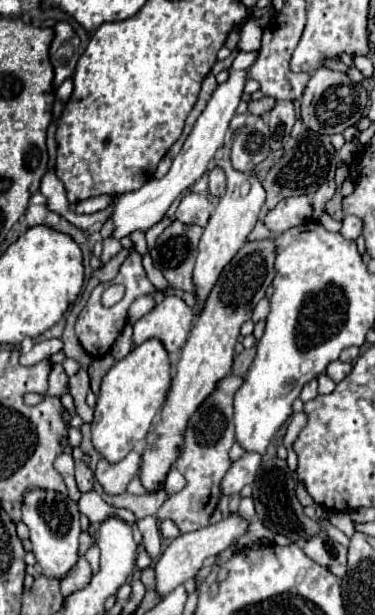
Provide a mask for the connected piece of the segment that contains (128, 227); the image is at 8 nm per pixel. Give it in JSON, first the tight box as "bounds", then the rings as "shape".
{"bounds":[110,52,258,240],"shape":[[[246,52],[246,54],[238,54],[232,68],[230,68],[230,78],[228,82],[220,84],[216,88],[216,92],[212,94],[206,110],[202,112],[202,116],[198,118],[196,126],[192,128],[190,136],[186,138],[180,154],[176,156],[176,160],[172,162],[172,168],[170,172],[164,176],[164,178],[152,178],[148,180],[142,188],[138,190],[132,190],[132,192],[126,192],[126,194],[120,194],[114,198],[114,208],[112,208],[112,214],[110,214],[110,222],[112,222],[112,238],[120,240],[136,230],[142,230],[146,232],[148,228],[152,228],[154,224],[158,224],[166,210],[170,208],[170,204],[182,194],[186,192],[208,168],[208,162],[214,158],[216,150],[222,146],[224,142],[224,136],[228,132],[228,124],[232,120],[232,116],[236,114],[236,108],[240,104],[240,96],[242,96],[242,90],[244,90],[244,84],[248,80],[248,68],[254,64],[258,52]]]}

